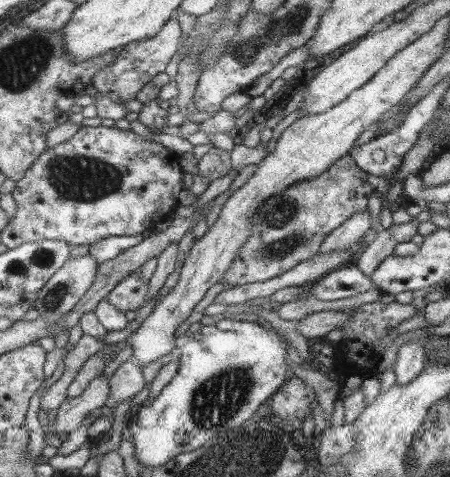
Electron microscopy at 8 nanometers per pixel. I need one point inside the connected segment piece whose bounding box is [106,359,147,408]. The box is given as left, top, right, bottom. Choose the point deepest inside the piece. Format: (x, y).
(127, 380)

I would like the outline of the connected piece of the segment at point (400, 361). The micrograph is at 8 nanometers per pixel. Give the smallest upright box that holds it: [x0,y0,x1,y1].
[392,341,425,384]

